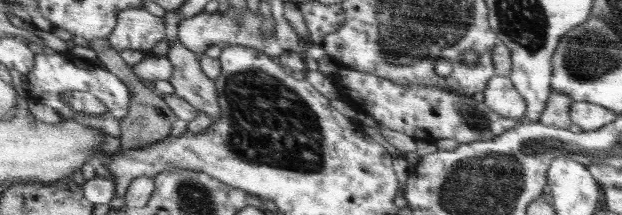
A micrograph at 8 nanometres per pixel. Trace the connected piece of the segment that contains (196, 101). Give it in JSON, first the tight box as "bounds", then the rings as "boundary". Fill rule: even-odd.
{"bounds":[166,39,221,125],"boundary":[[[178,39],[169,42],[169,50],[166,55],[173,67],[173,75],[168,80],[175,91],[177,97],[187,101],[189,105],[201,111],[203,115],[211,118],[211,125],[217,121],[221,115],[219,108],[218,94],[215,81],[209,79],[203,74],[199,63],[199,55],[195,55],[190,49],[187,49]]]}

